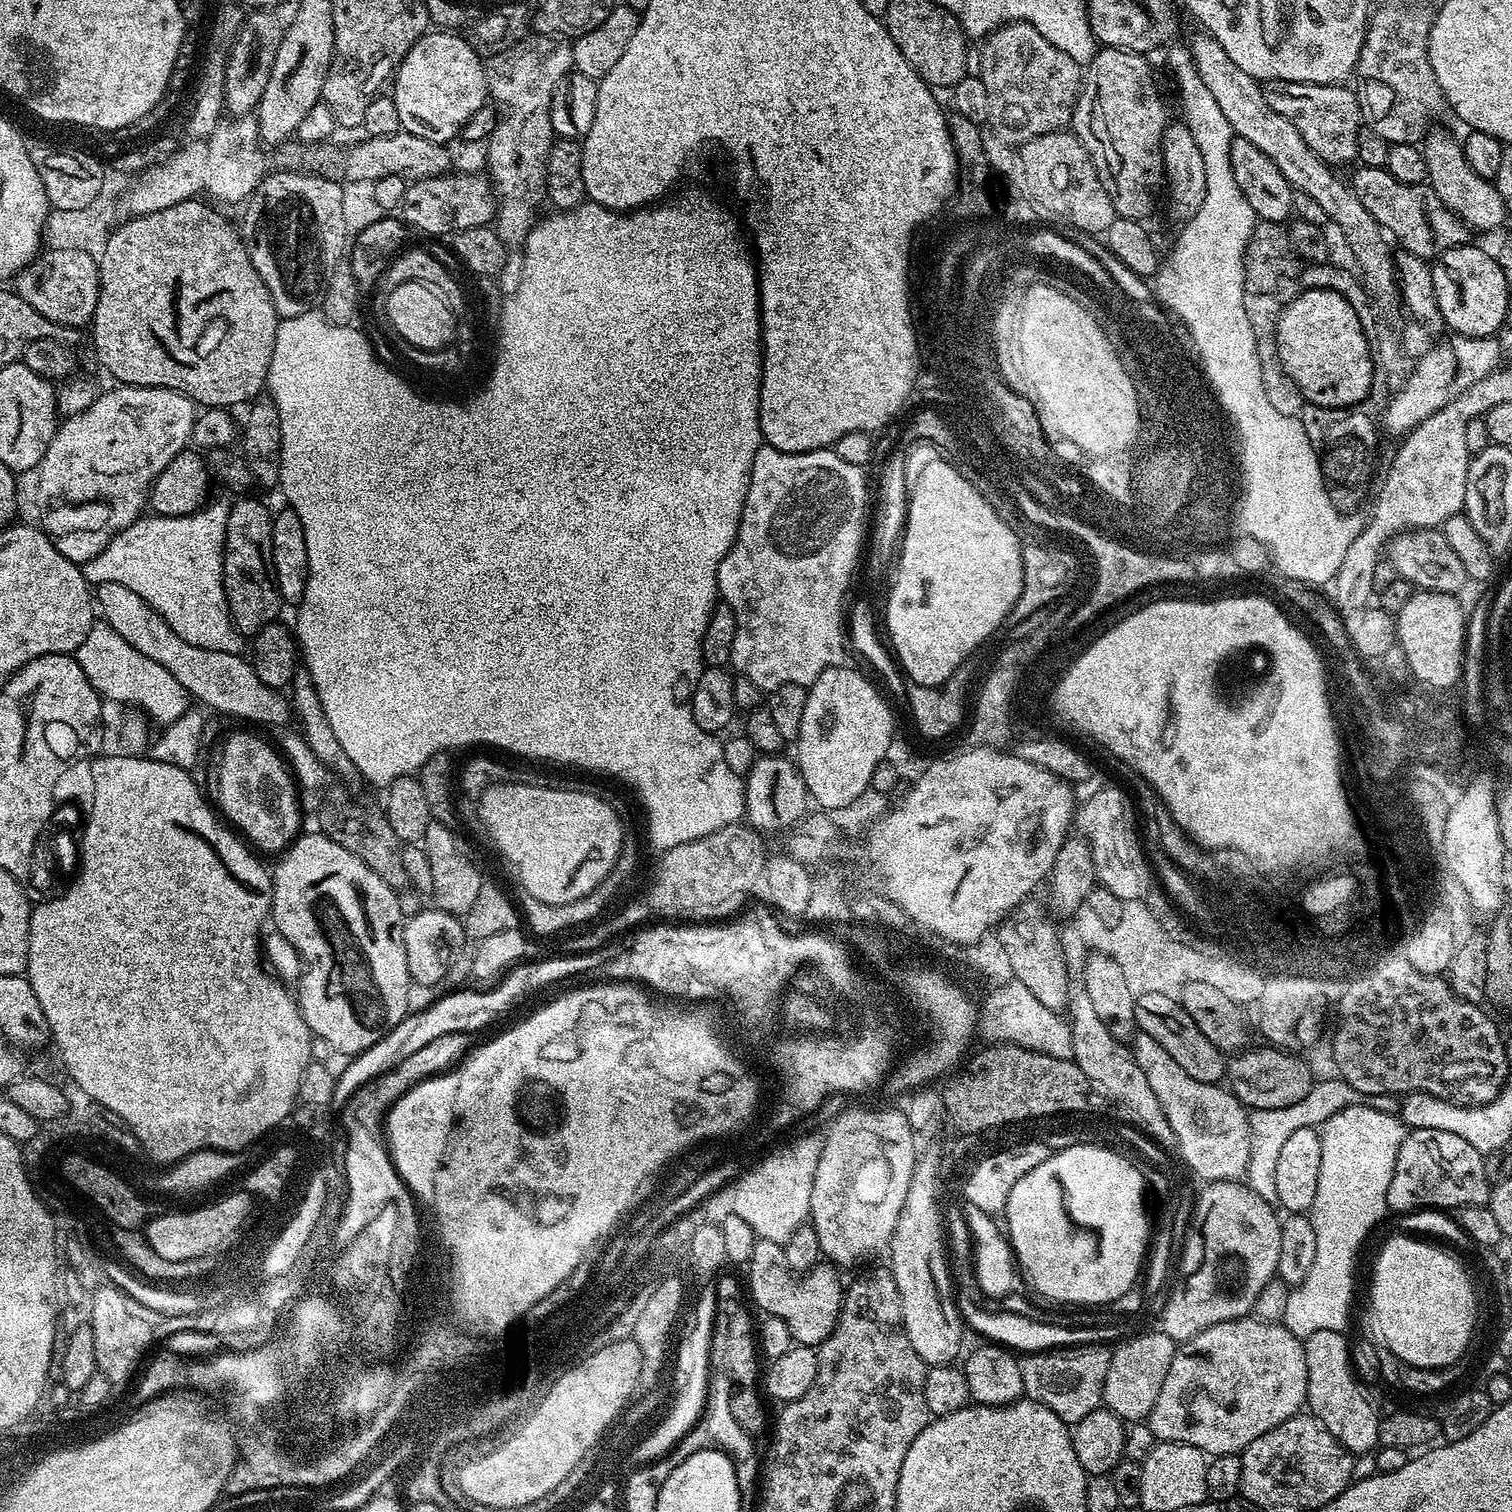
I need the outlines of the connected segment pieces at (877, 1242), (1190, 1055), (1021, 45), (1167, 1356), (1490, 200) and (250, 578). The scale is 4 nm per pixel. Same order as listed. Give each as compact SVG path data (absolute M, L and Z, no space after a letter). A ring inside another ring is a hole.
M903 1111L897 1116L860 1114L836 1121L834 1134L828 1139L826 1154L820 1160L820 1172L811 1192L809 1208L810 1225L818 1236L818 1246L833 1265L841 1269L852 1268L887 1249L894 1226L898 1226L898 1214L902 1214L902 1206L910 1190L912 1172L918 1163L916 1142L917 1137Z
M1158 993L1141 995L1136 1001L1136 1027L1140 1032L1150 1034L1150 1038L1154 1038L1154 1042L1158 1042L1158 1046L1162 1046L1162 1050L1166 1050L1166 1054L1170 1054L1170 1058L1174 1058L1174 1062L1178 1062L1178 1066L1182 1066L1182 1070L1186 1070L1186 1074L1190 1074L1190 1078L1198 1078L1198 1082L1207 1084L1220 1084L1225 1079L1225 1053L1216 1048L1214 1042L1210 1042L1210 1038L1206 1038L1206 1034L1202 1034L1202 1030L1198 1030L1198 1026L1194 1026L1194 1018L1190 1018L1190 1014L1186 1014L1186 1010L1180 1005L1179 1000L1171 1000L1165 994Z
M1004 24L988 33L983 44L978 75L982 86L986 86L988 113L995 120L999 132L1006 134L1008 138L1014 138L1015 144L1020 145L1027 144L1029 140L1042 134L1067 129L1071 125L1076 99L1080 97L1081 64L1074 62L1070 54L1062 54L1058 46L1050 46L1050 42L1046 42L1046 38L1042 38L1042 34L1038 34L1038 30L1034 30L1034 26L1029 24Z
M1159 1330L1133 1334L1112 1348L1110 1370L1106 1370L1103 1407L1123 1422L1147 1421L1154 1402L1162 1390L1166 1374L1170 1374L1170 1362L1174 1362L1178 1351L1177 1341Z
M1436 126L1429 131L1422 141L1422 151L1426 158L1426 170L1428 171L1427 183L1442 198L1446 205L1457 218L1468 225L1469 229L1477 233L1487 234L1505 227L1504 215L1506 209L1504 200L1500 196L1493 181L1482 178L1471 168L1470 162L1466 162L1464 145L1459 139L1455 140L1446 129Z
M240 498L228 509L224 535L224 589L226 602L236 628L242 634L255 634L273 623L282 607L272 570L273 513L260 500Z

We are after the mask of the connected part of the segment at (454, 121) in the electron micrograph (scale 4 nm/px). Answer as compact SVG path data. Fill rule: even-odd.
M452 30L429 31L421 40L414 42L414 46L404 55L404 61L394 73L390 95L394 106L398 106L401 129L418 138L426 138L426 142L447 145L448 140L456 140L466 122L473 118L489 99L485 61L463 35L458 35L460 34Z

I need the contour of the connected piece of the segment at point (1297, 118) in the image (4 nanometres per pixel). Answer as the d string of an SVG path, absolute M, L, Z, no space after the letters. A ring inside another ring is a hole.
M1285 80L1263 81L1264 97L1282 118L1290 118L1306 138L1310 150L1333 166L1353 163L1358 154L1358 134L1362 127L1360 98L1344 84L1307 84L1306 82L1286 82Z

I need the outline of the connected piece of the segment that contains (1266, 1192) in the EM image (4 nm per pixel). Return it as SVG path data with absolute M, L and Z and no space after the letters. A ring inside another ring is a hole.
M1333 1078L1333 1080L1317 1079L1312 1085L1310 1094L1306 1098L1294 1102L1294 1106L1278 1106L1278 1110L1262 1110L1253 1108L1248 1113L1248 1125L1250 1126L1250 1162L1246 1173L1246 1183L1249 1188L1258 1194L1267 1204L1279 1205L1278 1186L1274 1183L1274 1170L1272 1167L1278 1162L1278 1153L1282 1145L1294 1134L1294 1130L1303 1128L1316 1128L1322 1126L1338 1110L1346 1110L1346 1106L1358 1106L1359 1104L1370 1106L1374 1110L1382 1110L1393 1114L1399 1113L1402 1103L1401 1097L1397 1094L1366 1094L1362 1095L1350 1082Z

